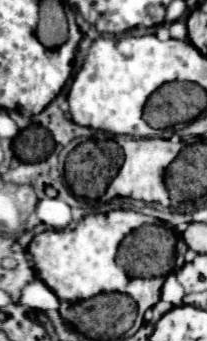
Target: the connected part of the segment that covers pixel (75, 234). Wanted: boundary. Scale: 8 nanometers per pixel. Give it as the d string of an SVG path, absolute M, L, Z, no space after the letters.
M117 209L105 215L101 213L87 215L85 219L79 221L75 229L61 229L61 231L49 229L35 235L27 251L33 259L37 277L57 295L61 303L59 311L67 311L75 301L81 301L81 299L89 299L99 293L119 291L133 297L133 301L137 303L137 313L141 317L147 309L151 309L159 301L161 285L165 279L163 277L127 277L121 269L117 269L115 253L125 233L131 233L135 227L141 227L141 225L156 223L157 219L153 217L141 215L137 211L127 211L127 209Z

